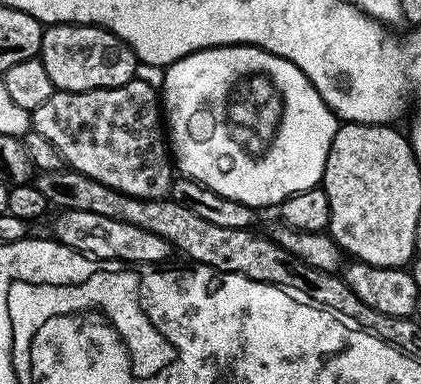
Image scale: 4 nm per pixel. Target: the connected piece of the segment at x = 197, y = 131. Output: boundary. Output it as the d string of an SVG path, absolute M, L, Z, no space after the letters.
M220 45L210 49L200 49L183 59L174 61L164 72L165 81L159 88L159 97L163 102L163 117L167 122L167 141L171 146L172 160L184 176L211 187L211 191L227 199L235 199L239 203L247 203L254 207L262 207L261 205L277 207L291 195L299 191L316 189L321 185L321 176L327 163L327 151L331 151L331 139L335 139L339 118L329 110L327 103L323 103L311 79L307 79L307 75L303 75L303 71L295 67L295 63L266 49L260 49L258 45Z

